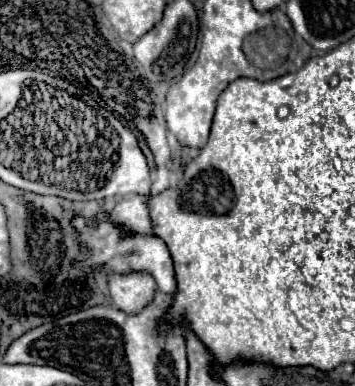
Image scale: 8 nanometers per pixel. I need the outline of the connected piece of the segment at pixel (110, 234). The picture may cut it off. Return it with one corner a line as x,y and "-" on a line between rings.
77,216
73,218
71,224
73,228
77,228
83,244
87,244
89,248
89,256
87,256
89,266
103,266
107,272
135,272
135,270
151,272
161,292
175,294
177,280
175,280
175,270
173,270
173,258
171,258
171,252
167,250
167,244
161,238
143,236
143,234
125,234
121,228
117,228
109,220
93,228
93,226
87,226
85,218

